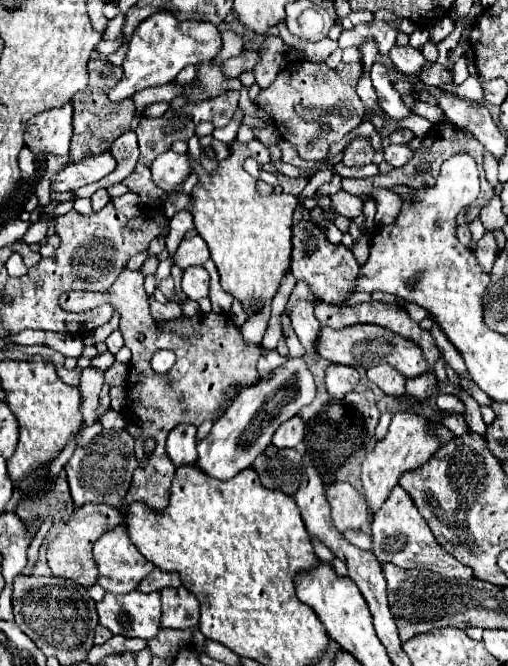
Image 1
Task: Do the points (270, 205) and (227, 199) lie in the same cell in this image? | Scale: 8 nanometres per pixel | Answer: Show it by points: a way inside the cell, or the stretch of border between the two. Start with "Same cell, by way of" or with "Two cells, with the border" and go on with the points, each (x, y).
Same cell, by way of (258, 202), (236, 205)

